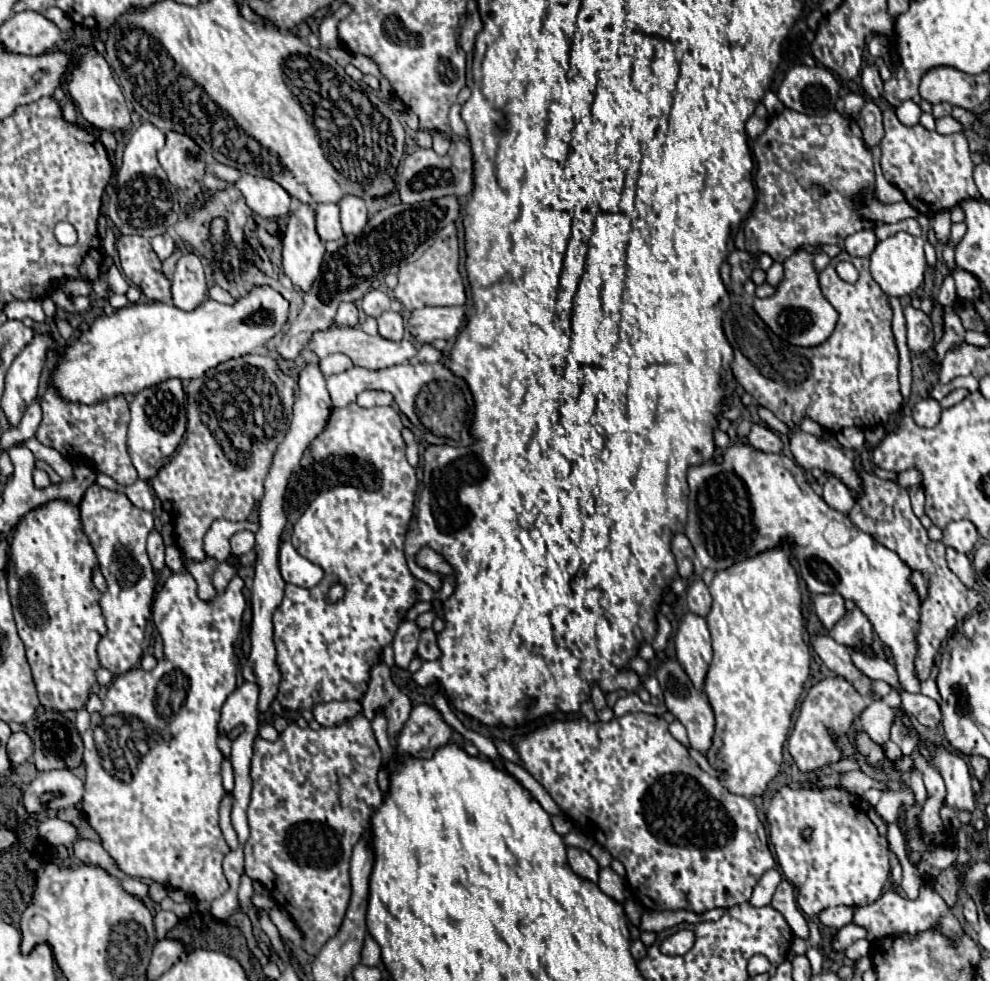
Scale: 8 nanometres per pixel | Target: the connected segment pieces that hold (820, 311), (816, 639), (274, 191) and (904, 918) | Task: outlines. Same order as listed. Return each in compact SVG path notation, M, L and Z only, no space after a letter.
M796 251L784 263L784 279L776 287L772 297L754 299L754 311L760 319L784 341L800 347L814 347L824 343L838 321L838 311L824 299L818 283L818 273L814 269L814 255L808 251Z
M814 635L812 645L818 657L824 661L824 665L832 669L836 675L842 675L844 679L848 679L858 693L870 691L872 679L868 675L862 675L862 671L858 671L858 667L850 663L850 649L846 645L836 643L834 639L830 639L830 635L824 635L824 637Z
M242 175L236 187L242 191L246 205L260 217L282 217L290 211L290 195L272 179Z
M892 889L888 893L884 893L880 899L876 899L872 905L858 907L852 923L868 929L868 941L874 941L874 939L880 939L886 935L898 935L898 933L914 935L914 933L926 931L930 927L940 927L946 937L956 939L960 935L960 929L962 929L940 895L936 895L936 911L922 911L922 903L918 899L914 899L914 901L904 899L904 897L896 895L896 891L892 891Z

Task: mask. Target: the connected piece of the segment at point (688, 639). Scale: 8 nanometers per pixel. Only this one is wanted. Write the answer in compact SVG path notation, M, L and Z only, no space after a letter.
M686 613L678 625L674 643L678 661L698 693L702 693L702 683L712 659L712 643L706 621L694 613Z

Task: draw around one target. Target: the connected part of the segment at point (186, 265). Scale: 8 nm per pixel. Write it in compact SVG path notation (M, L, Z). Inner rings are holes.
M186 253L176 263L172 275L172 301L182 311L196 309L206 299L206 277L196 253Z

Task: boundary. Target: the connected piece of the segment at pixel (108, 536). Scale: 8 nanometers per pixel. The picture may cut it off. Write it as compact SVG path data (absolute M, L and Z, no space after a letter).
M98 483L86 489L80 503L80 513L84 531L98 555L100 571L108 583L108 589L100 599L108 633L98 645L98 657L100 665L118 677L140 665L140 657L150 647L154 630L150 611L156 575L146 553L146 537L150 531L154 531L154 519L152 513L134 507L126 495L108 491Z

